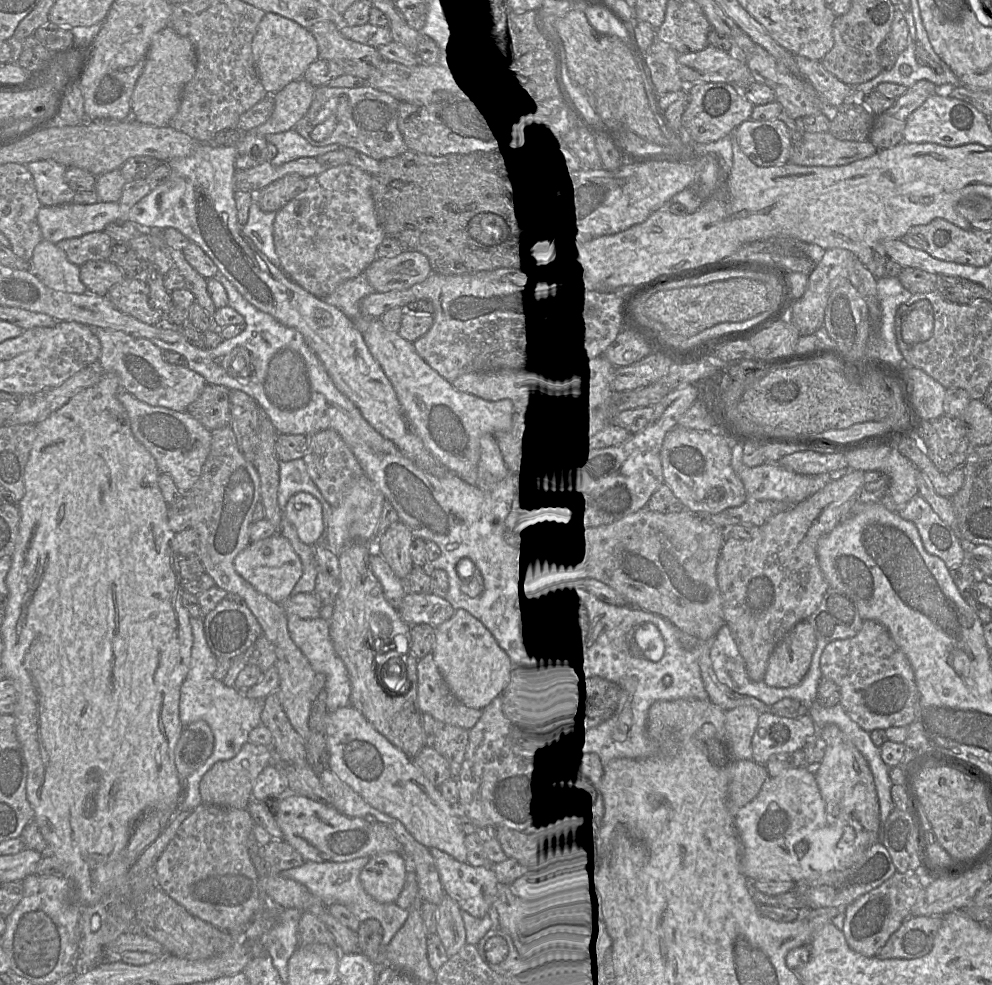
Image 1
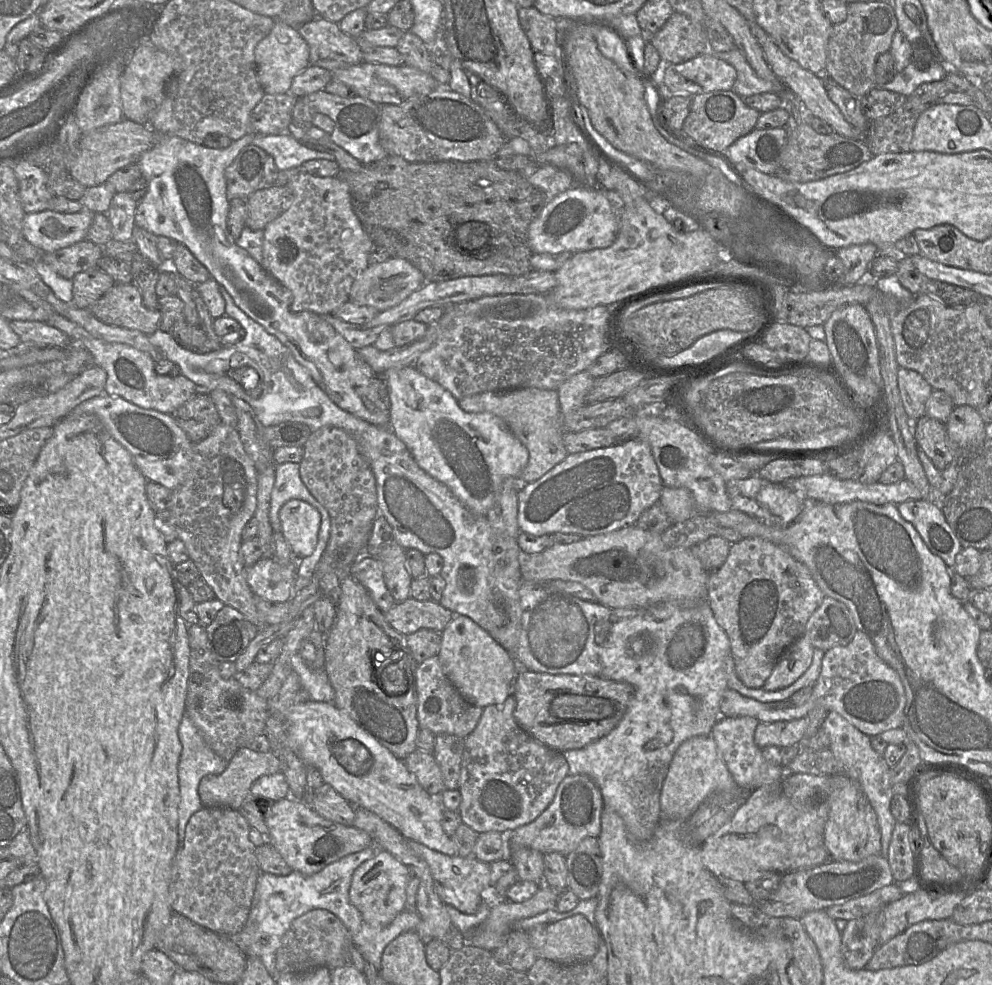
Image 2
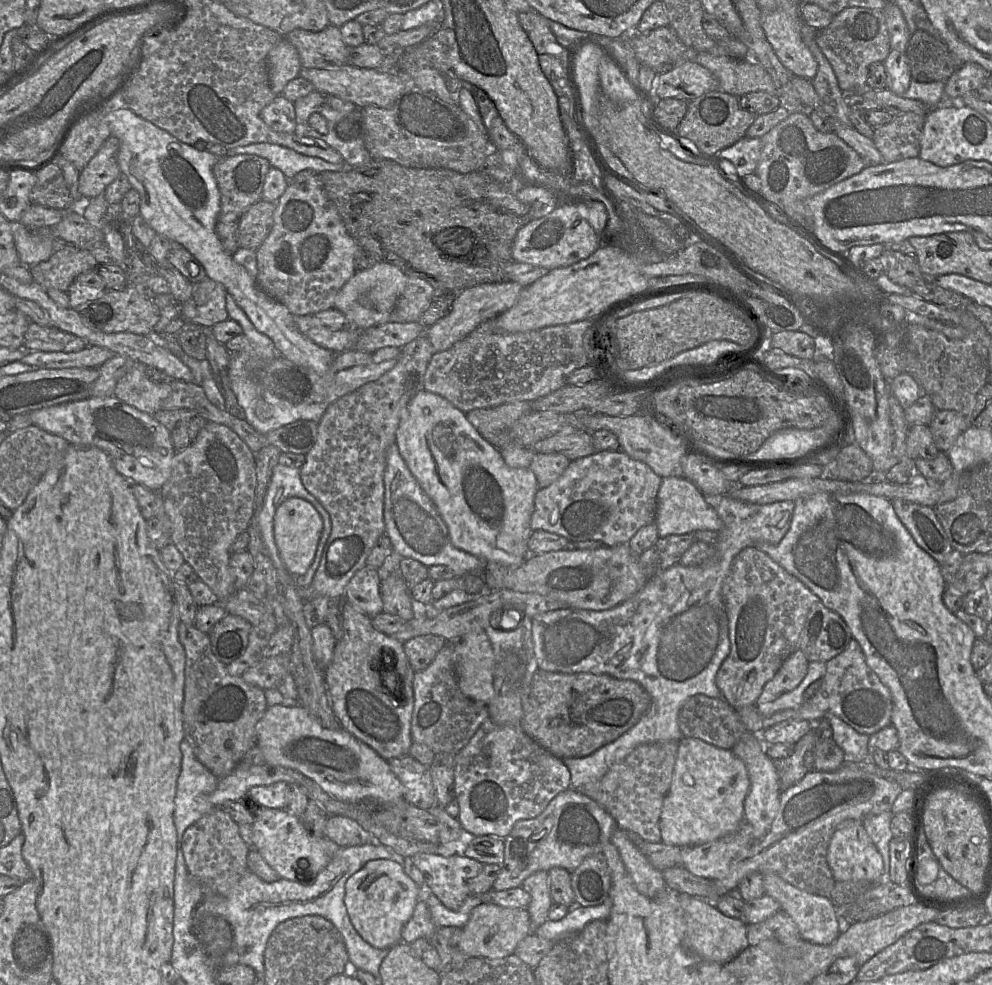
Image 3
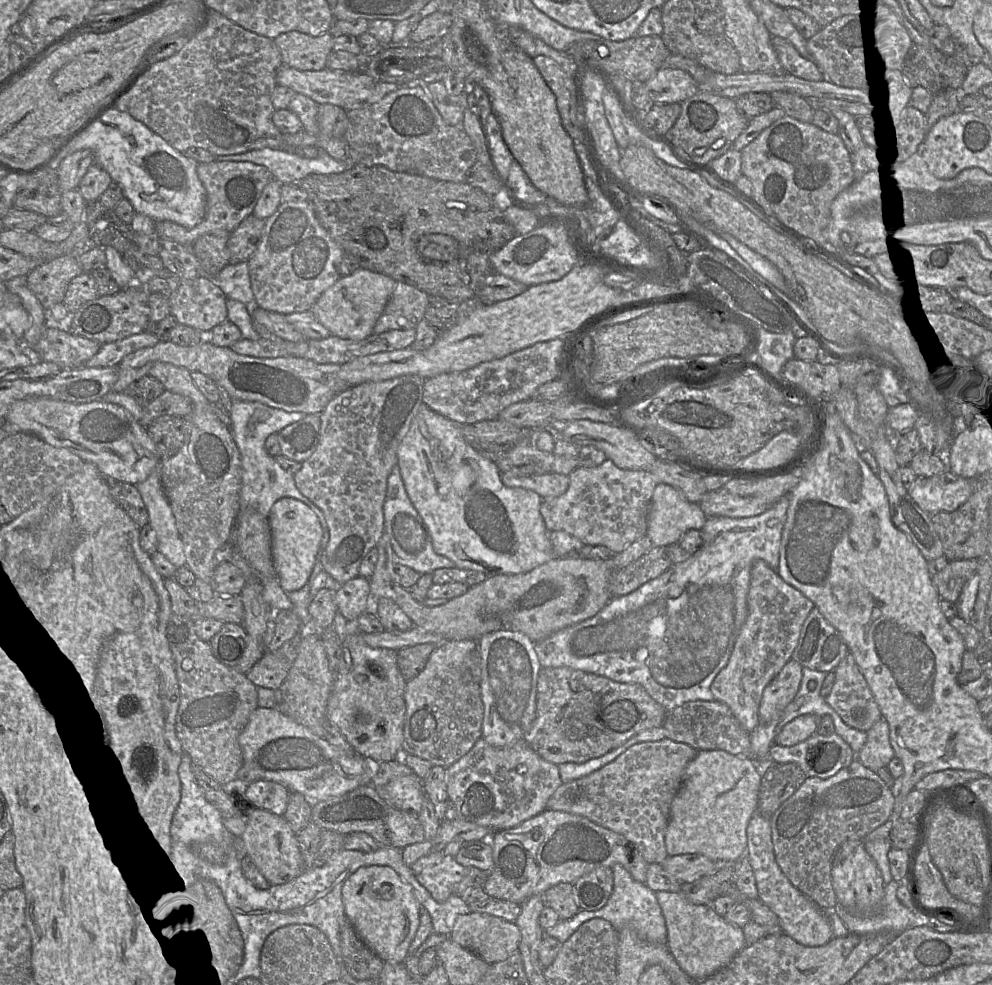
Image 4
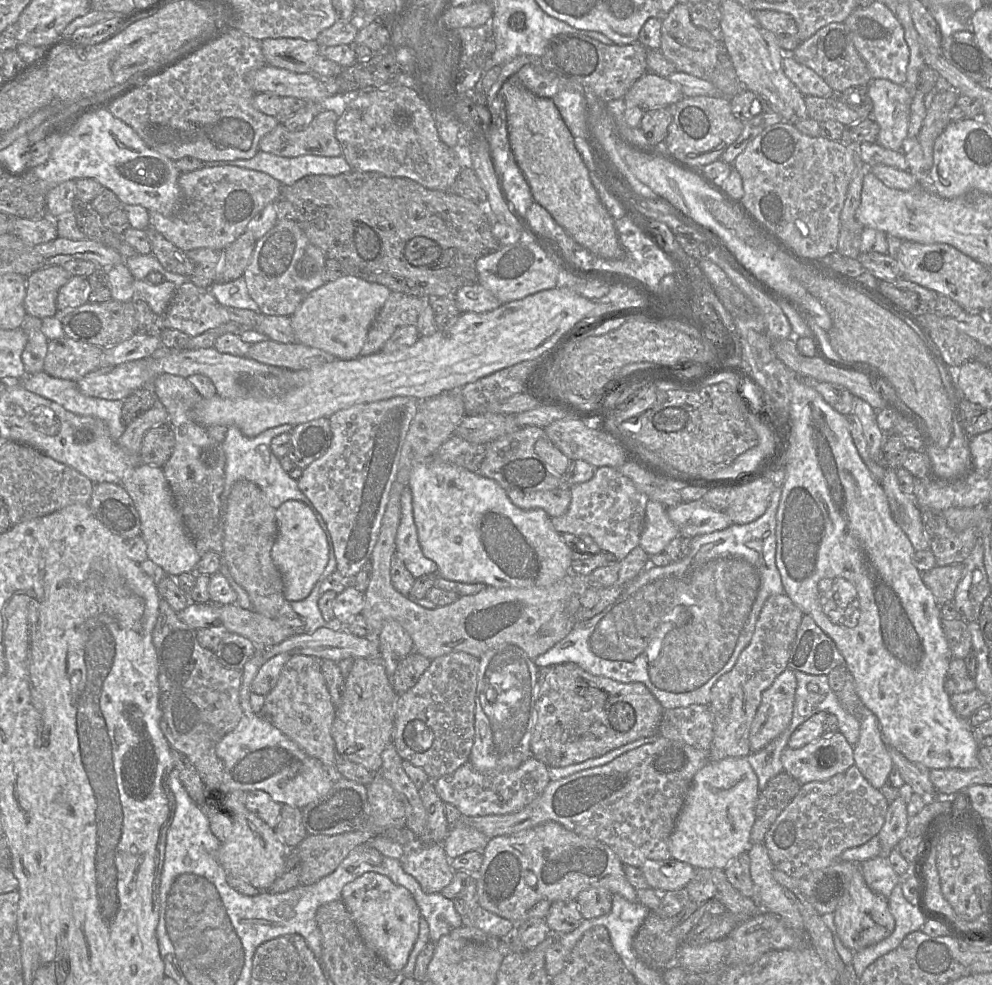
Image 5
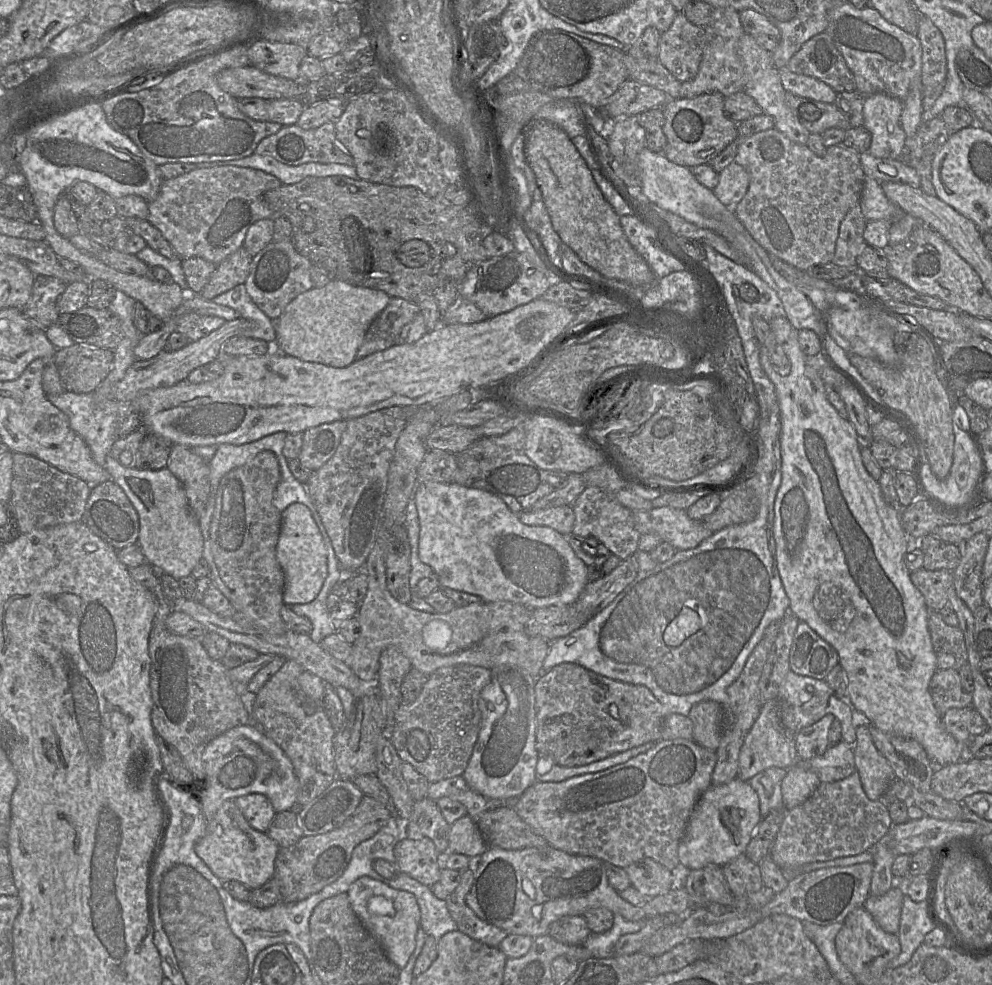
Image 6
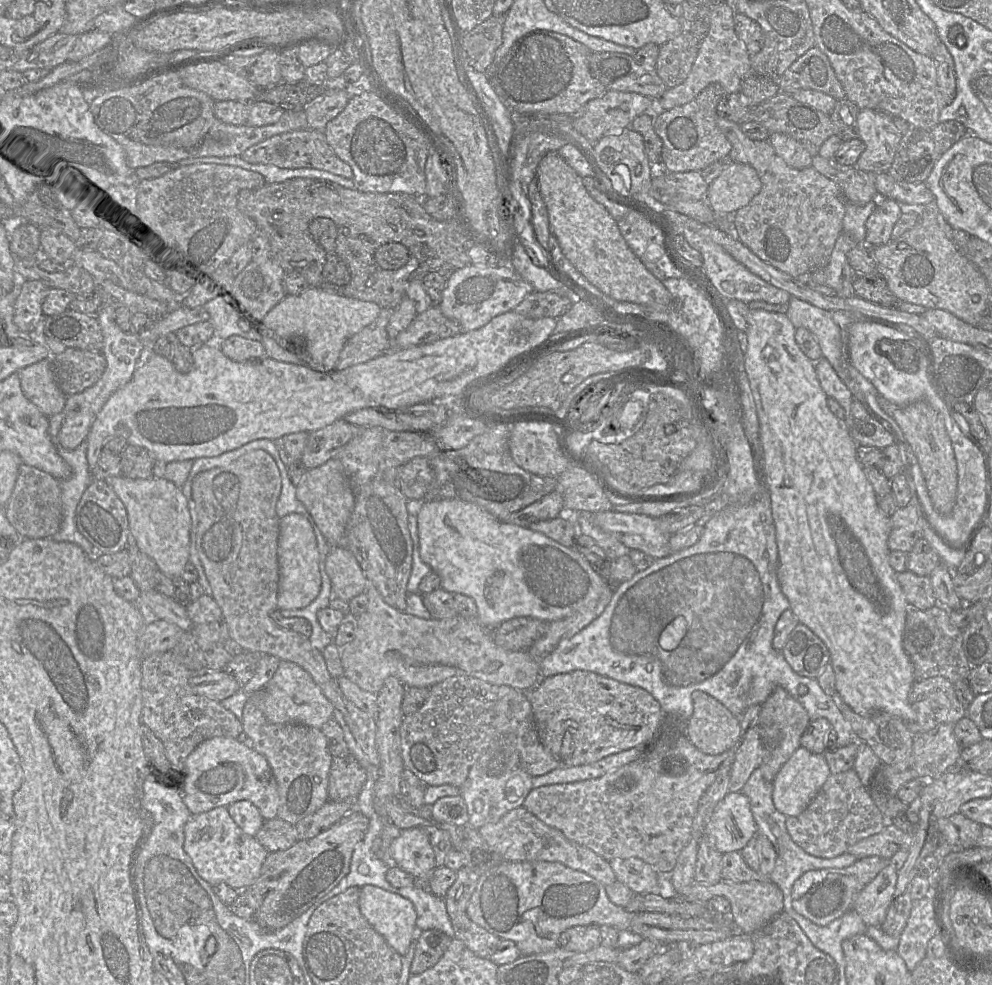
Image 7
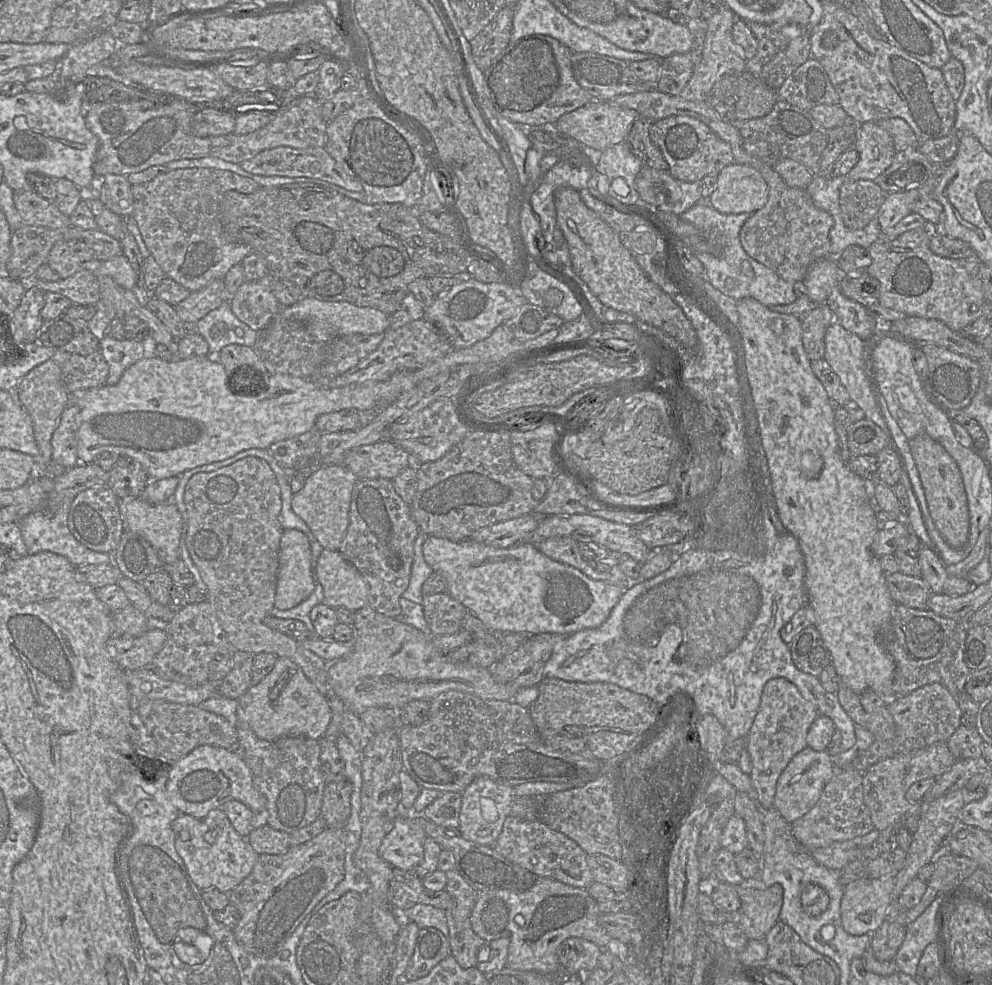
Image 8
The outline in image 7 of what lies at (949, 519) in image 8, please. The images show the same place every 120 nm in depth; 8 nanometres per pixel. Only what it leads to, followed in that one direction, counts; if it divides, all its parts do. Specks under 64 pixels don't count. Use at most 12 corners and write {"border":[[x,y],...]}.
{"border":[[879,394],[915,454],[934,509],[950,515],[958,472],[943,416]]}

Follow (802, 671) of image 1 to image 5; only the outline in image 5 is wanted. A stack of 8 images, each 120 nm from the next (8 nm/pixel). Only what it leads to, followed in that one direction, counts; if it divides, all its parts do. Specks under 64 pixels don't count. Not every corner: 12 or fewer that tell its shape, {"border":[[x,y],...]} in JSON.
{"border":[[788,667],[762,693],[751,752],[788,728],[796,688]]}

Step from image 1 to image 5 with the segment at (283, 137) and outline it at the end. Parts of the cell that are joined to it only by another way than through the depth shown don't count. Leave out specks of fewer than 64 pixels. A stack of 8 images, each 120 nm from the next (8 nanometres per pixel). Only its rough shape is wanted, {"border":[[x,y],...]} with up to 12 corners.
{"border":[[260,150],[251,159],[205,162],[267,173],[283,186],[308,175],[352,170],[342,155],[282,157]]}

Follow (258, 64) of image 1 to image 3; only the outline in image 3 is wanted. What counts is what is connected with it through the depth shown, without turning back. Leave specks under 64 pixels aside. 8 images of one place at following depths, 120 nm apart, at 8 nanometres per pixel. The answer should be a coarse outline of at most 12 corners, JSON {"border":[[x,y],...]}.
{"border":[[284,37],[267,55],[272,91],[281,95],[302,69]]}

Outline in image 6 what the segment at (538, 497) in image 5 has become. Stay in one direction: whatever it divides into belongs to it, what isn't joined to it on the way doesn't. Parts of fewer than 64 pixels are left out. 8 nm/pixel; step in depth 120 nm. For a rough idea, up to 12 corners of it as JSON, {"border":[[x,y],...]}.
{"border":[[572,505],[525,510],[518,518],[529,526],[572,533]]}

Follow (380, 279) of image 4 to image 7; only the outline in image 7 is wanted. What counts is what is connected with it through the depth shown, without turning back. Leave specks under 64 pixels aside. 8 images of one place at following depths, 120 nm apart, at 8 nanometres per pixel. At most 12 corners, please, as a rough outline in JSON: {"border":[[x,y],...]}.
{"border":[[309,287],[257,326],[266,357],[318,372],[374,302]]}

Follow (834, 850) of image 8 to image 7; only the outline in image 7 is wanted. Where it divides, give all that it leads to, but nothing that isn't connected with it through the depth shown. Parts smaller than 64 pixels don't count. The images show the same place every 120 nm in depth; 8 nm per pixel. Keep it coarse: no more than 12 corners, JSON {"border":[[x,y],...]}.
{"border":[[895,825],[850,846],[857,860],[908,851],[913,833]]}

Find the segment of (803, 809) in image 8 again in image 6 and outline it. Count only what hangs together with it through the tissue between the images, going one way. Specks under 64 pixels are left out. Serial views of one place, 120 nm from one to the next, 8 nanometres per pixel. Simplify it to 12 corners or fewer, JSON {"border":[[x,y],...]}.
{"border":[[801,766],[787,769],[781,794],[787,810],[805,802],[821,783]]}

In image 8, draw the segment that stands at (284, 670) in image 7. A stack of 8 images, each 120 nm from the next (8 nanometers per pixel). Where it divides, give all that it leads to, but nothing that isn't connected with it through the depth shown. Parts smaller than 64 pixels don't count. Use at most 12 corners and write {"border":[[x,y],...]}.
{"border":[[278,657],[238,699],[238,728],[266,741],[322,738],[332,716]]}

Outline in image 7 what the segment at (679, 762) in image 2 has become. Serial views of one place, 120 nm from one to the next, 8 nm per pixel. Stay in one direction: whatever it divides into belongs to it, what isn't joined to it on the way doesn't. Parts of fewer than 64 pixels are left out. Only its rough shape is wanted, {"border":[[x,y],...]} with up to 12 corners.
{"border":[[728,792],[704,834],[722,854],[757,835],[749,799]]}

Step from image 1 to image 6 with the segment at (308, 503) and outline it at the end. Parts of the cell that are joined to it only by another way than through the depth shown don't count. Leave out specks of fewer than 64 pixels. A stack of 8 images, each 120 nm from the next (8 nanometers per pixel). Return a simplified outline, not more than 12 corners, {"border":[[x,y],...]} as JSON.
{"border":[[306,505],[282,511],[276,558],[283,603],[311,602],[327,576]]}

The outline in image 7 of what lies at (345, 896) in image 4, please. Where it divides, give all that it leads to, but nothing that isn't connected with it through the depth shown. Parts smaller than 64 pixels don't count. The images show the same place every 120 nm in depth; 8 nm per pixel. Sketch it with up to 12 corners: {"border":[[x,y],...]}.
{"border":[[360,888],[359,909],[397,954],[418,933],[411,901]]}

